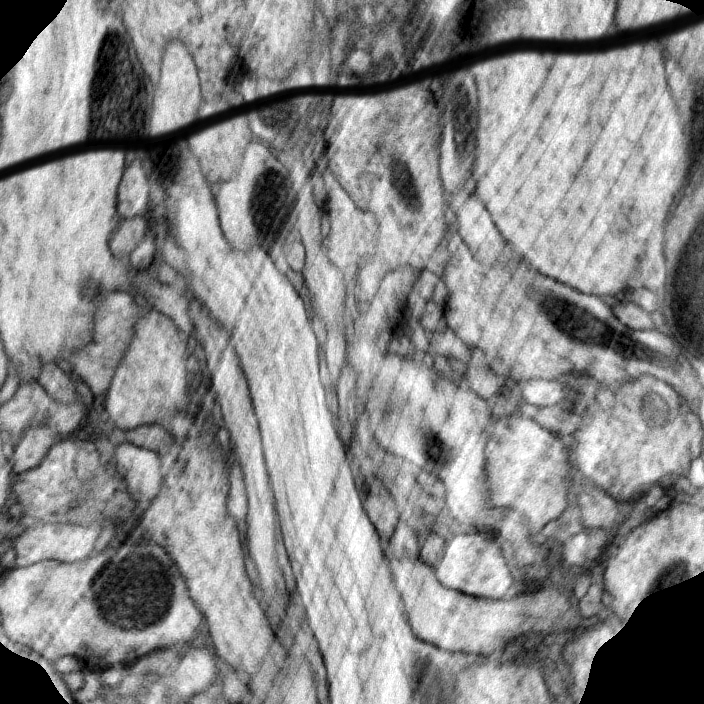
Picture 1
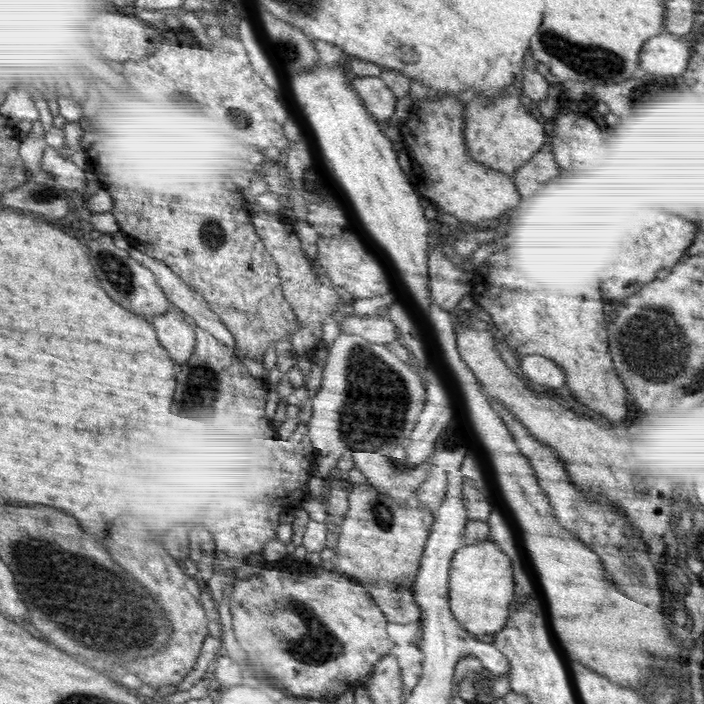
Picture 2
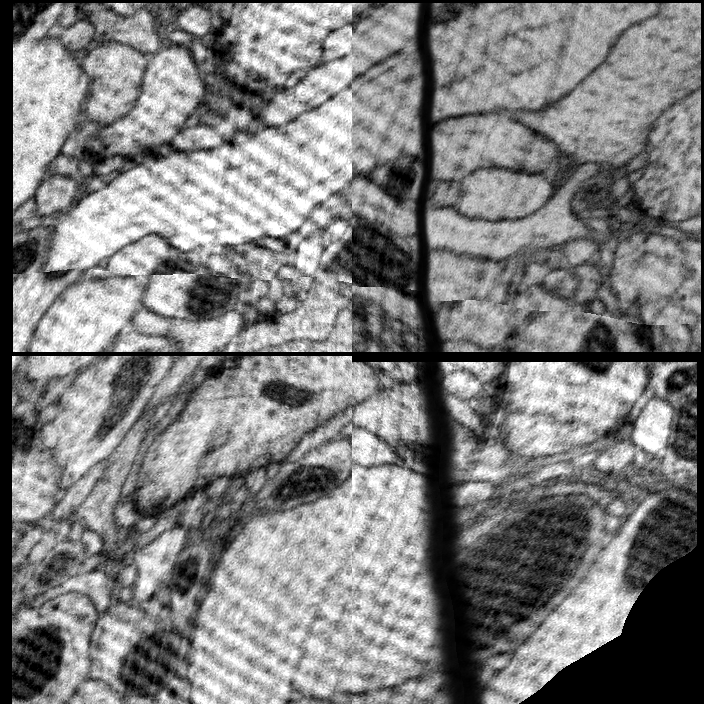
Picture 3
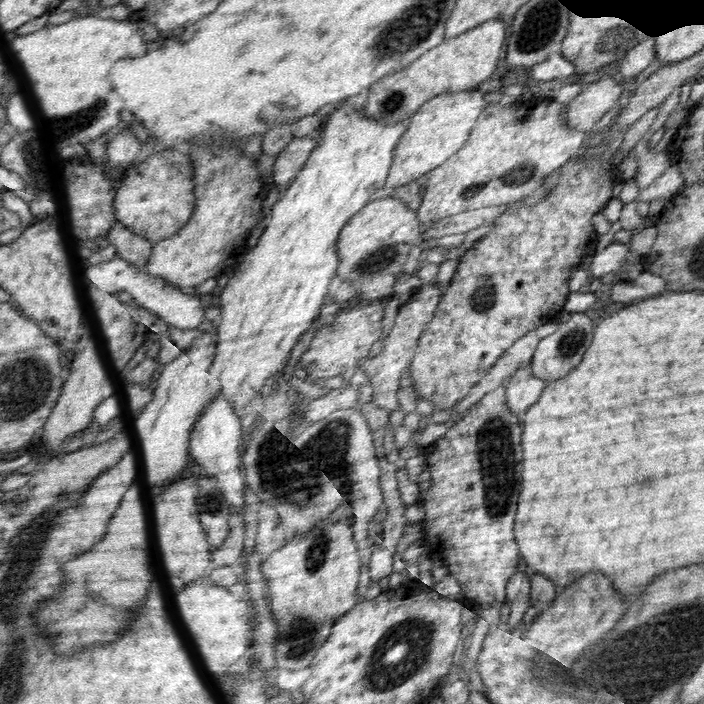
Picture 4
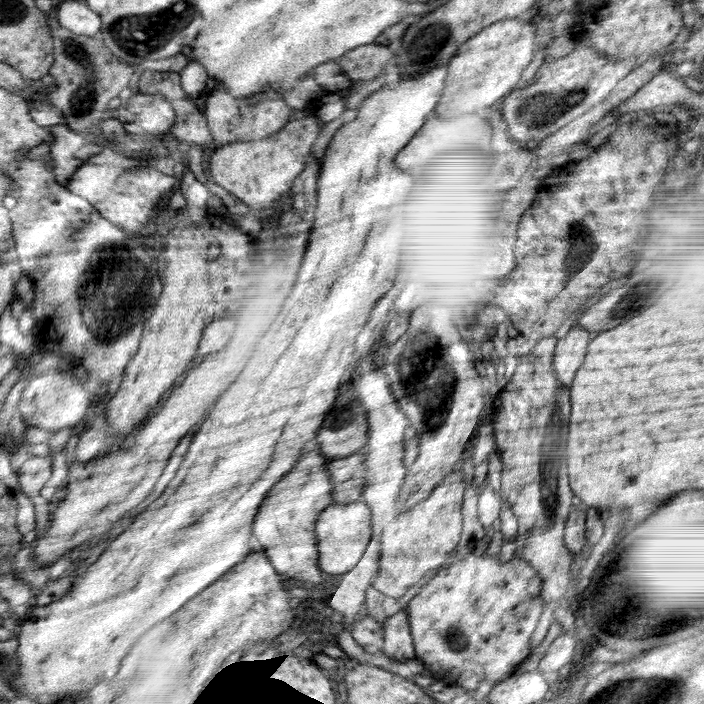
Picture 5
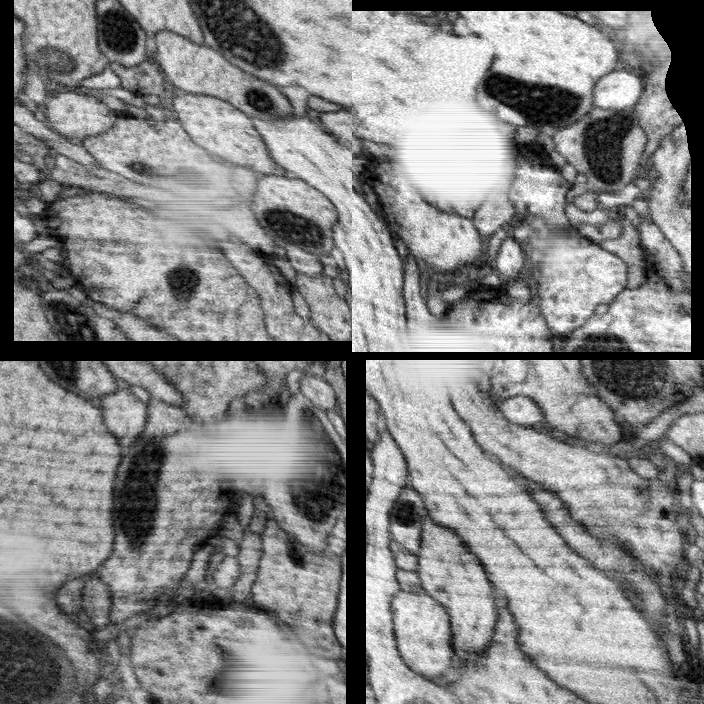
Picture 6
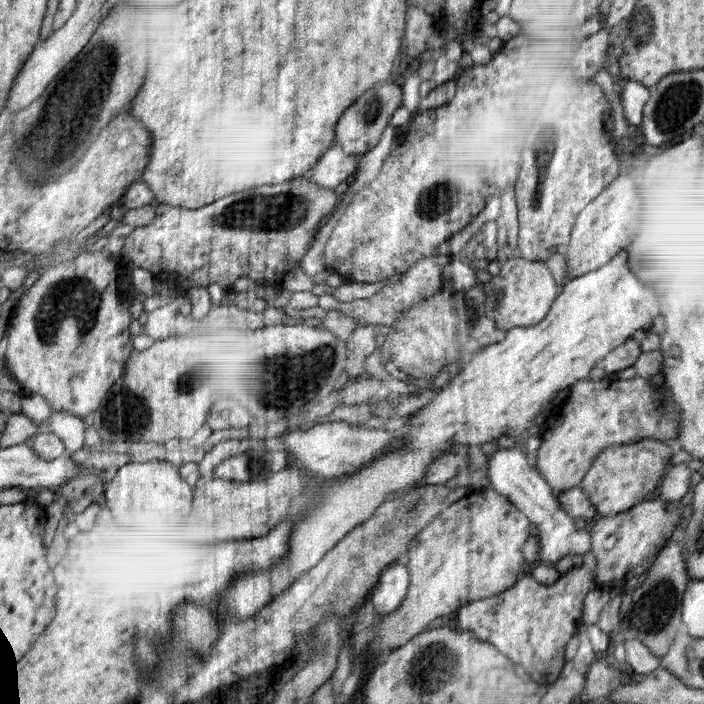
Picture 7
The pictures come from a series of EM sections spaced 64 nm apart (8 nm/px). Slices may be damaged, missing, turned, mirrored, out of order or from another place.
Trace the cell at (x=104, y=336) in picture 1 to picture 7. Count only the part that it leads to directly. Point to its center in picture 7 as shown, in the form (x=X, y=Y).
(x=619, y=479)

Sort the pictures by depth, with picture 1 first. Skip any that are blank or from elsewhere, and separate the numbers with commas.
1, 5, 3, 6, 2, 4, 7

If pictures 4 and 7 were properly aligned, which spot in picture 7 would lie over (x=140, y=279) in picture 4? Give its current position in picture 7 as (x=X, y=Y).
(x=545, y=508)

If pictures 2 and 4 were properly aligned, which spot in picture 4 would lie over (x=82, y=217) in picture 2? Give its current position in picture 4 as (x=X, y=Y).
(x=597, y=299)

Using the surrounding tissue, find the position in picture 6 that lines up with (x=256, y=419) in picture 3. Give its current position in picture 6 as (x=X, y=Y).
(x=138, y=272)

